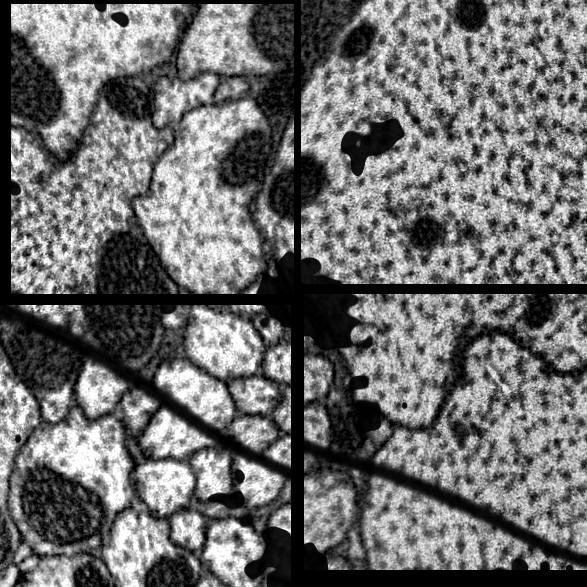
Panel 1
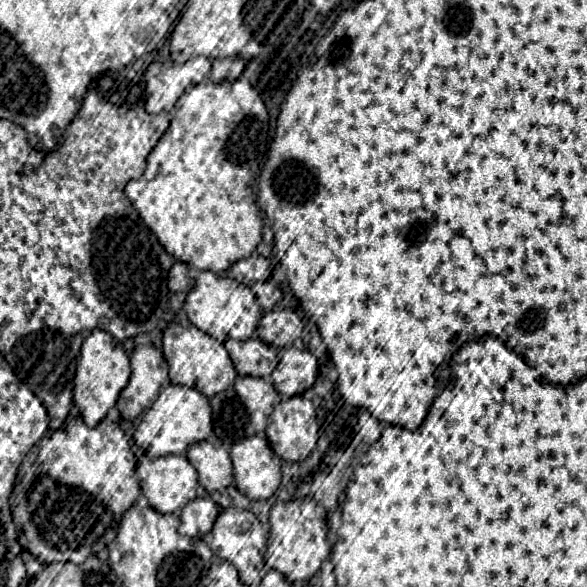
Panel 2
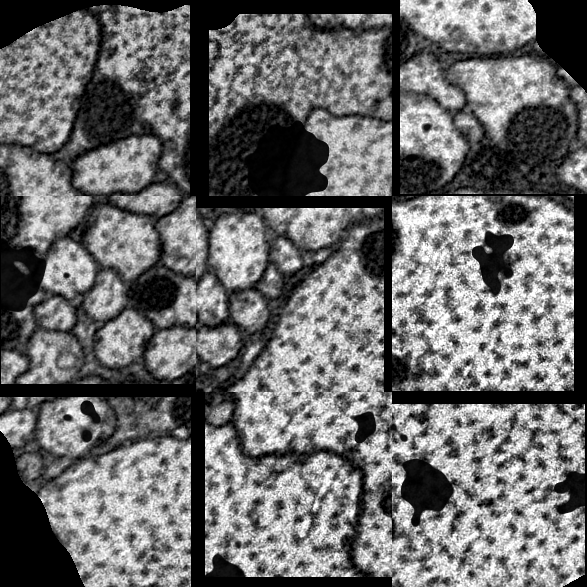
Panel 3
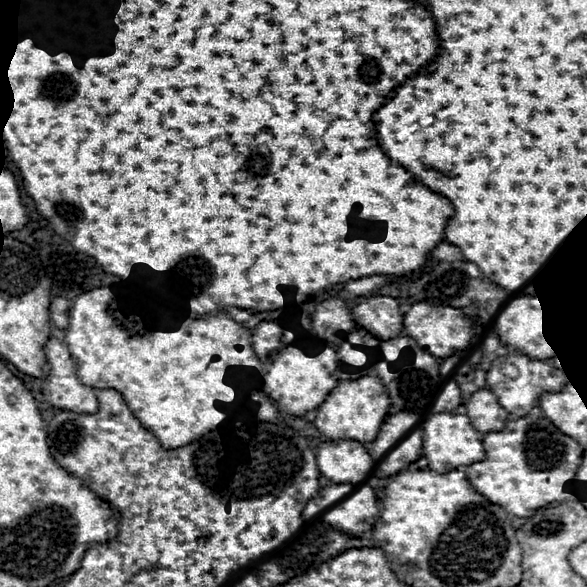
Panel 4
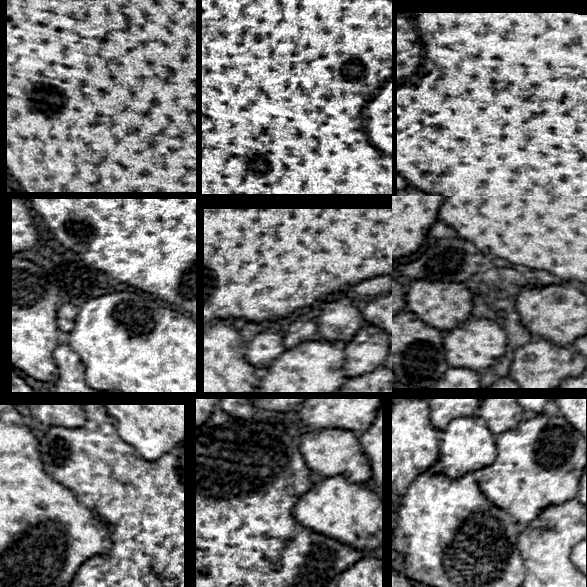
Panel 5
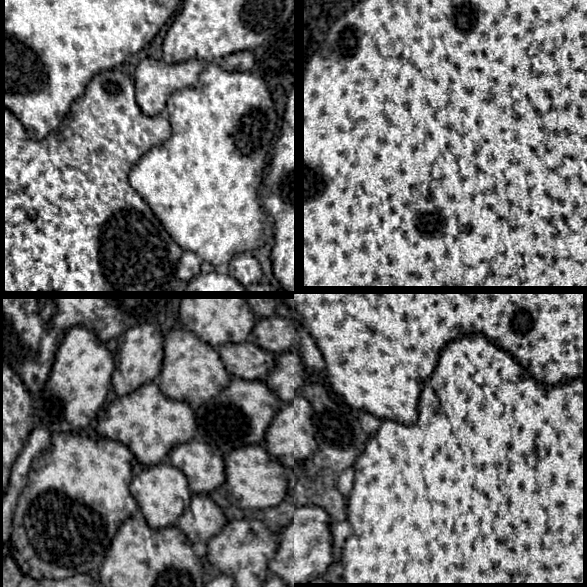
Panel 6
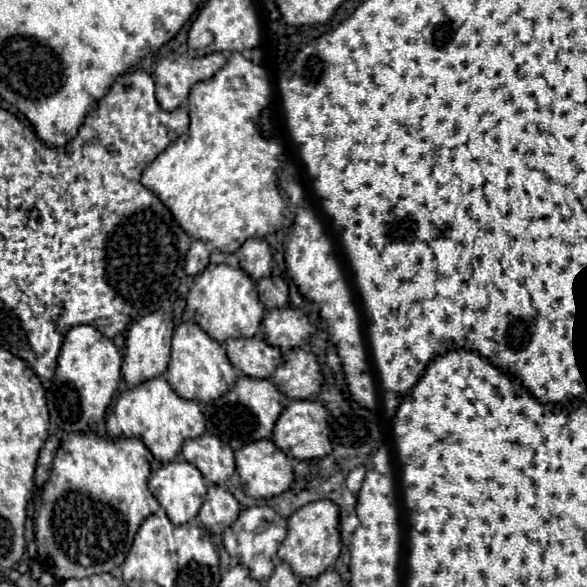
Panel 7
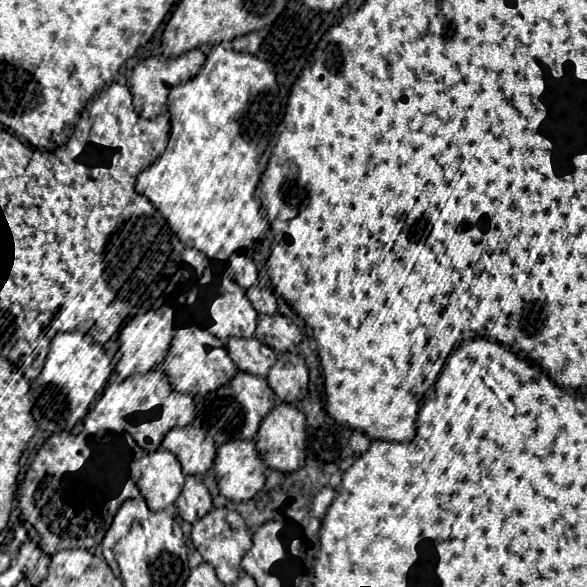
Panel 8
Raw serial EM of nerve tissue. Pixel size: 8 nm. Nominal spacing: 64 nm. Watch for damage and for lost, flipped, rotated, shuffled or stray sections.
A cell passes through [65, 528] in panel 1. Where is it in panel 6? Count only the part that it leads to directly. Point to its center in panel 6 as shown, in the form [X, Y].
[76, 496]

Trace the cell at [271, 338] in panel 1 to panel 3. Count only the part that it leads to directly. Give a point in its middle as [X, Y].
[271, 285]

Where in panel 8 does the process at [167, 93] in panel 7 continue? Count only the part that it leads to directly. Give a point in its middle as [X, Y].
[153, 78]

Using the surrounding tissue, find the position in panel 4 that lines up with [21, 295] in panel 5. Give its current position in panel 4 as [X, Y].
[11, 280]

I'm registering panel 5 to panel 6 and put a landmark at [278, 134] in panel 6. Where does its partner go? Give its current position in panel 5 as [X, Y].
[143, 290]

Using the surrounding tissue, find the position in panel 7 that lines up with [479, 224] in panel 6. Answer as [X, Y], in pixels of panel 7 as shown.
[453, 227]

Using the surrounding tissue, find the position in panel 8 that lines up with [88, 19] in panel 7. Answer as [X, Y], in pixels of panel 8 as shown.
[59, 38]

